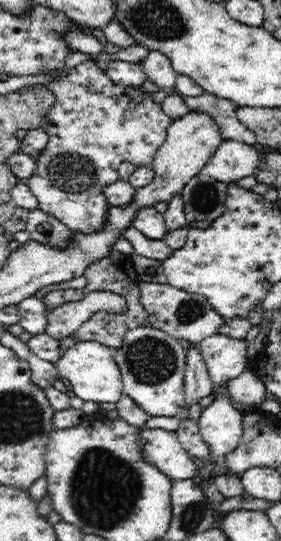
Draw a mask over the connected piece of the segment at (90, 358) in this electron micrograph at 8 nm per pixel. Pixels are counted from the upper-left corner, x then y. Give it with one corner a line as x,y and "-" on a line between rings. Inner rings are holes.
76,341
55,363
58,376
81,401
117,403
124,395
124,382
113,349
95,341

